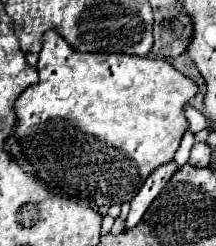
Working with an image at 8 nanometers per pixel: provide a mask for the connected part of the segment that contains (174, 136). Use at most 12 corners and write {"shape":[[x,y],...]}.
{"shape":[[44,34],[16,100],[34,174],[130,202],[188,130],[162,58]]}

